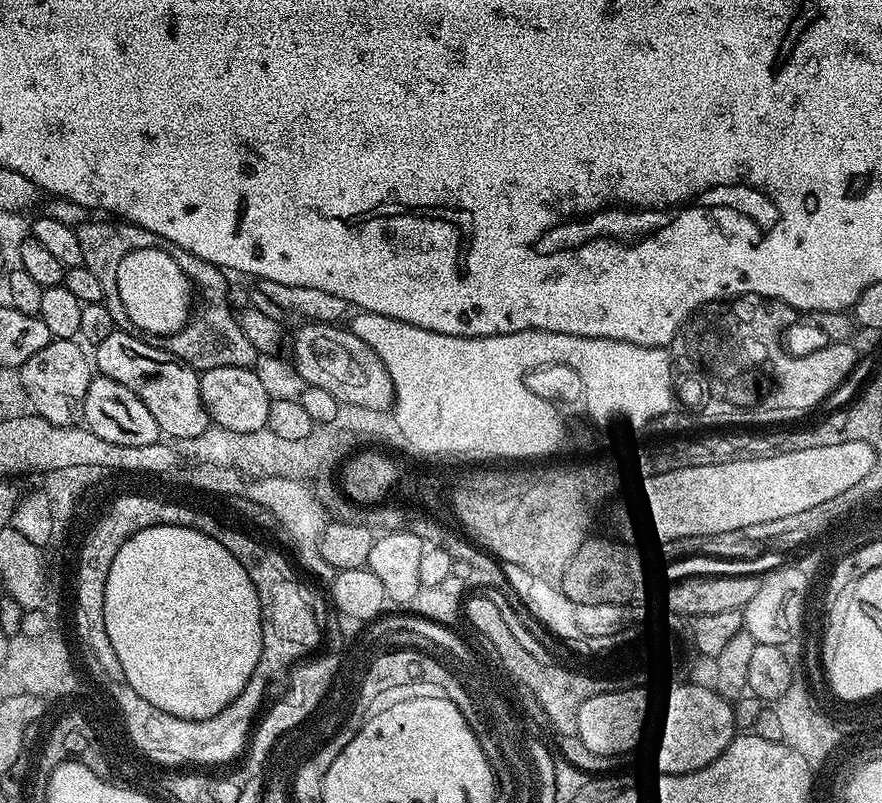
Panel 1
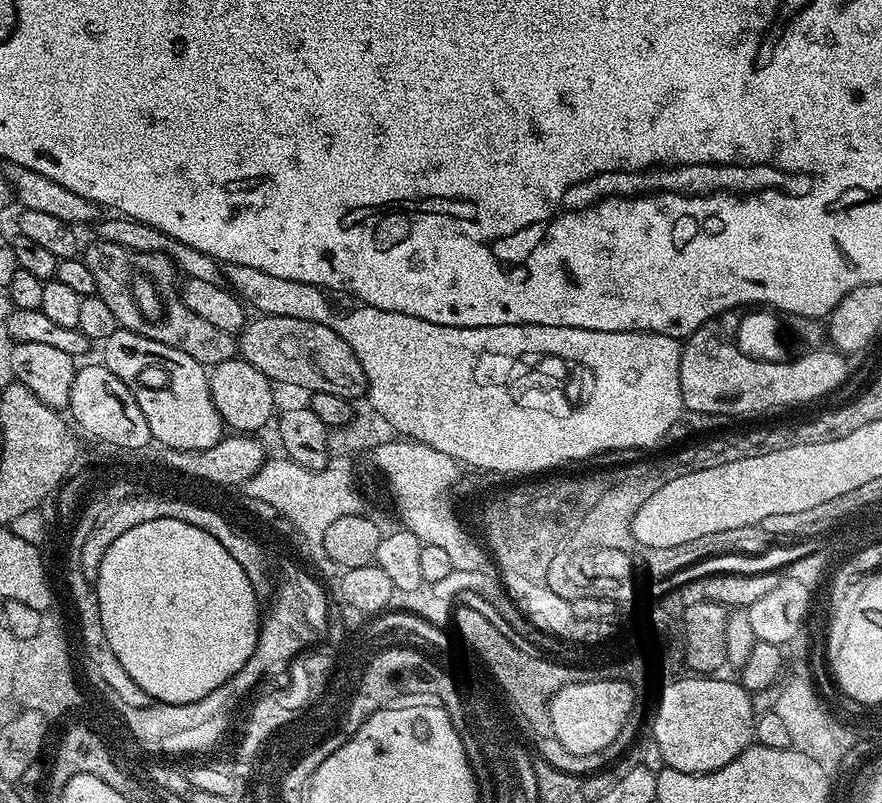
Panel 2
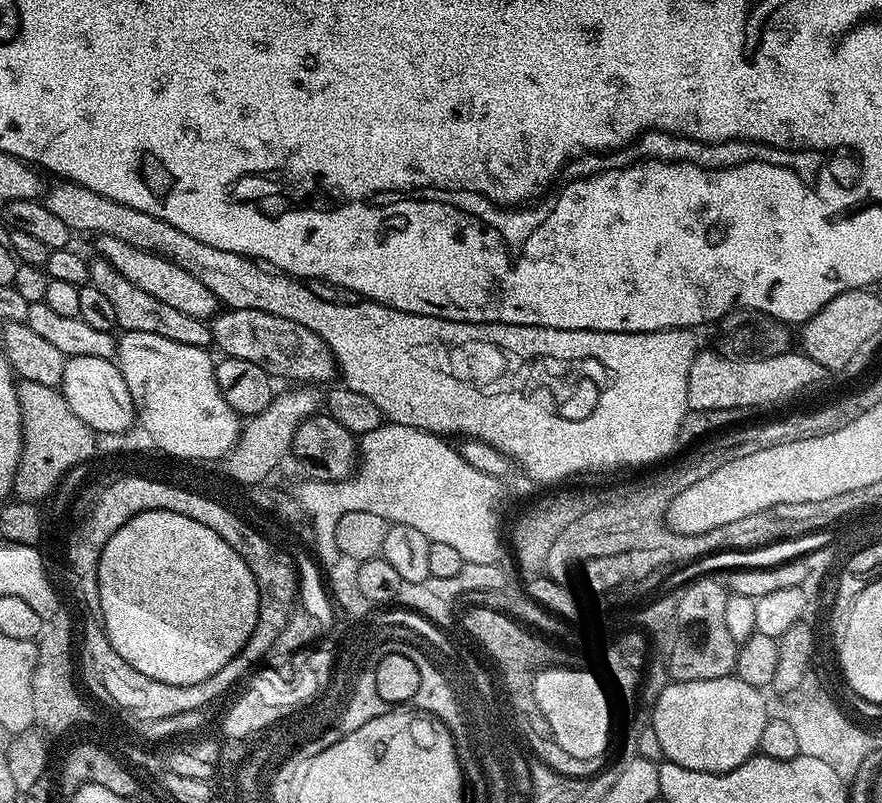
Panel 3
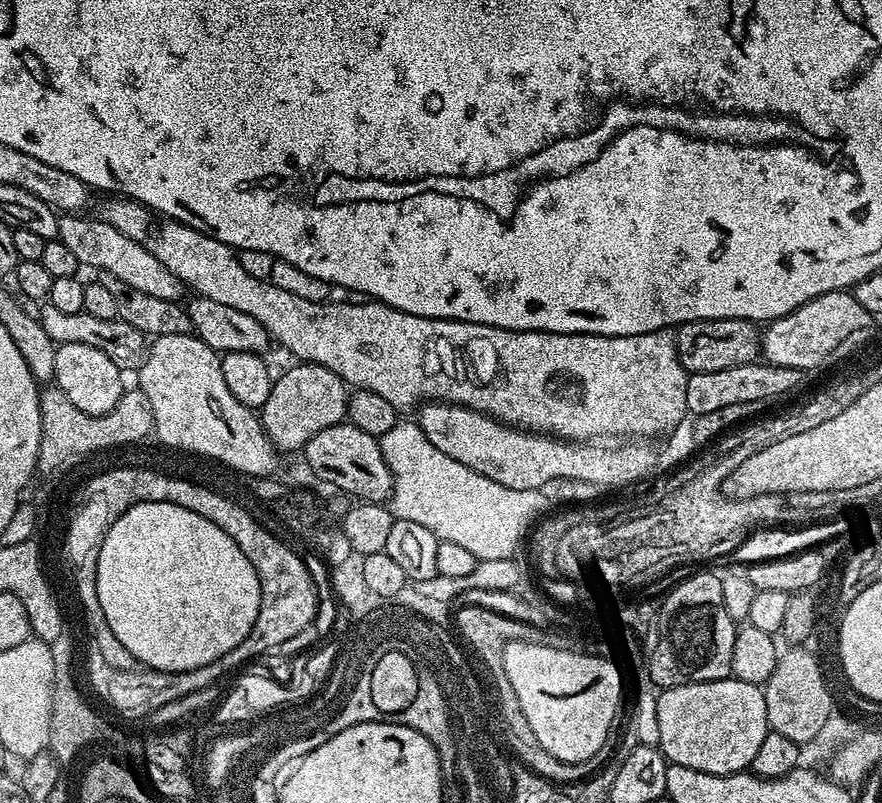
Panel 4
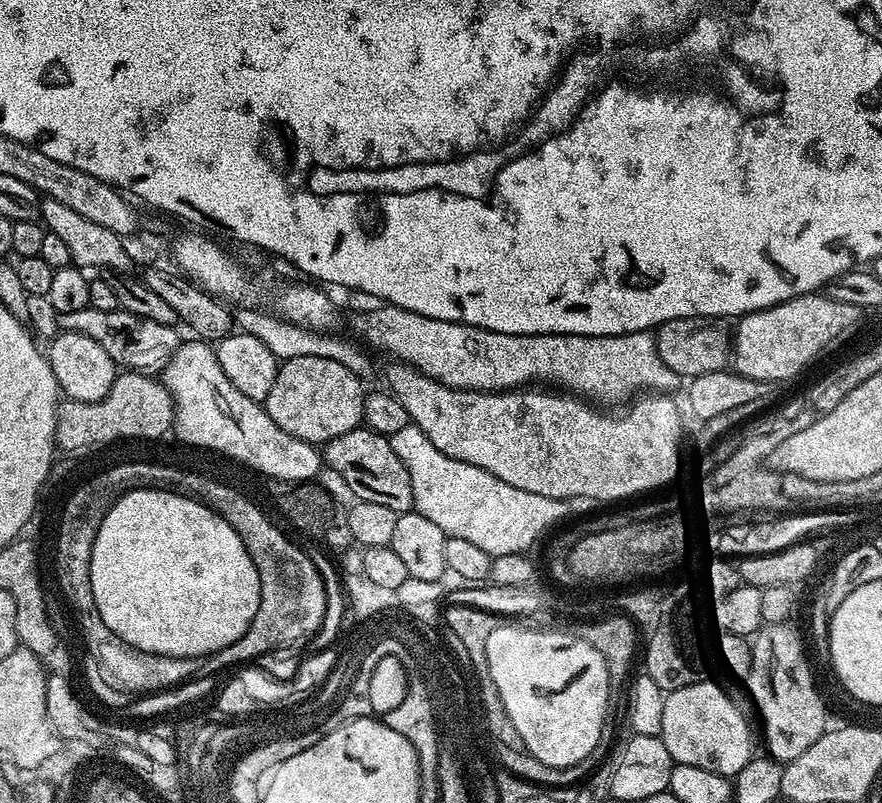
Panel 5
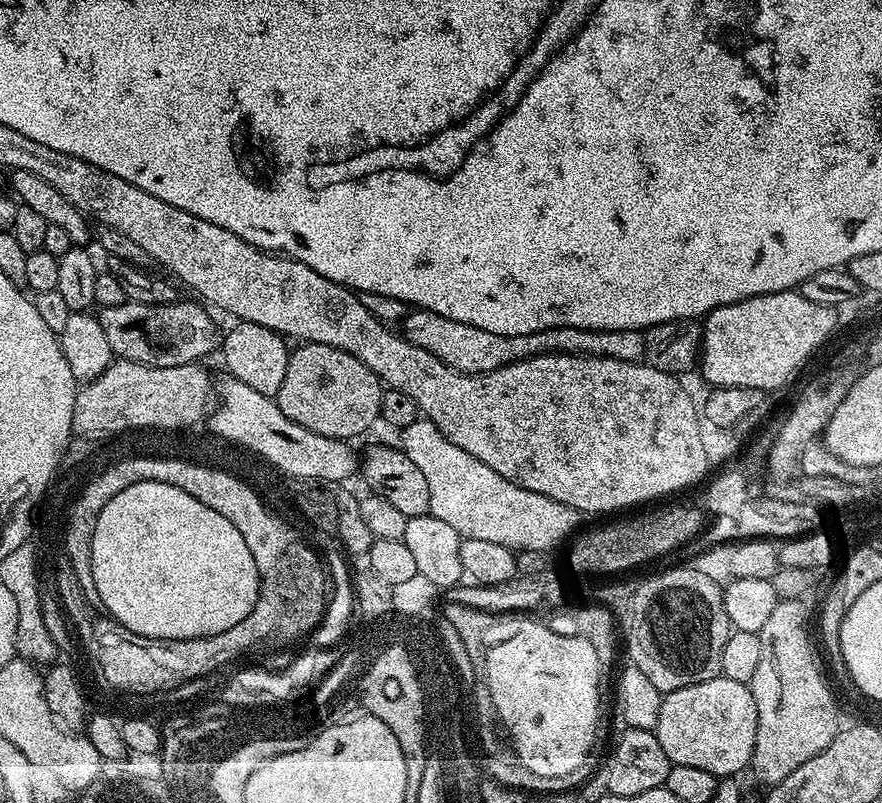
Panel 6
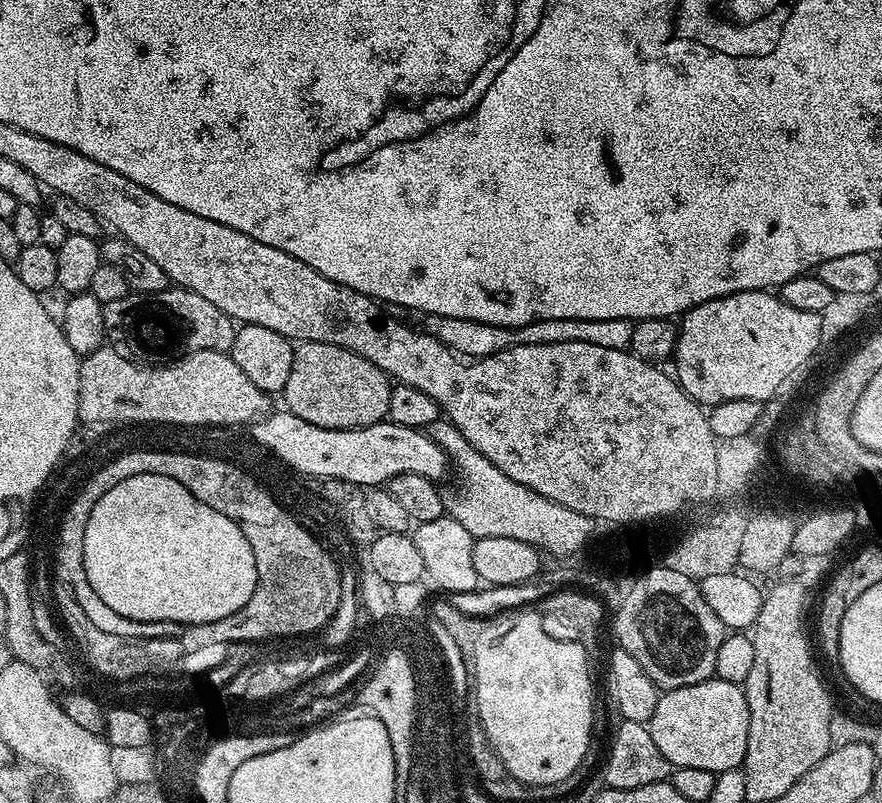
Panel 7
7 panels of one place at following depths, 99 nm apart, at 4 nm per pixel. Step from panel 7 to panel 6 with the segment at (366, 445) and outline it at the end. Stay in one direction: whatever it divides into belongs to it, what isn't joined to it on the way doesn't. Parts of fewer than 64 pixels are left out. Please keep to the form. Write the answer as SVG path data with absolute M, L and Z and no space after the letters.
M225 375L223 379L218 385L224 394L225 407L224 412L215 418L217 432L224 432L232 439L259 449L277 464L281 464L281 468L287 468L288 472L306 476L340 476L348 480L355 468L357 471L358 456L352 453L351 443L314 434L306 430L306 426L290 422L290 418L282 414L273 397L258 394L258 390L250 390L246 382L238 382L238 378L233 376Z

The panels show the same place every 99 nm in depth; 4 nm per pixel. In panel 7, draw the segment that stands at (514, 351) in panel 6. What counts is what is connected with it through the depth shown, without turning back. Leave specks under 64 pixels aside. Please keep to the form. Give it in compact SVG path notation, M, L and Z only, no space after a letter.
M428 316L426 331L438 342L442 342L448 349L456 353L460 358L480 360L483 356L493 356L499 352L513 348L516 344L553 344L554 342L594 342L594 346L610 346L611 348L627 349L632 343L632 335L628 327L633 323L631 320L622 318L610 318L609 320L579 320L578 318L554 318L553 320L535 320L521 328L503 328L502 326L490 326L482 322L470 322L462 318L446 318L445 316Z

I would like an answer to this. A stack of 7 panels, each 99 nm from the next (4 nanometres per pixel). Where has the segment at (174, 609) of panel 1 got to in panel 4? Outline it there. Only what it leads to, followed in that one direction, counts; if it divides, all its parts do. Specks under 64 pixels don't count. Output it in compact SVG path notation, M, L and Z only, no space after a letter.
M153 500L142 501L140 504L134 505L110 526L105 542L102 544L101 553L98 554L98 562L100 563L100 596L104 610L108 612L108 620L111 621L112 628L116 629L116 635L120 636L120 639L124 640L124 644L136 652L136 655L148 660L150 665L158 665L157 672L161 672L164 668L172 668L175 672L185 672L214 662L215 659L234 650L246 638L251 627L254 626L255 618L258 617L260 579L250 558L246 558L246 554L242 554L238 542L234 542L230 538L230 534L226 534L226 530L214 526L214 522L202 518L202 514L194 514L194 510L174 506L170 502L154 502Z

